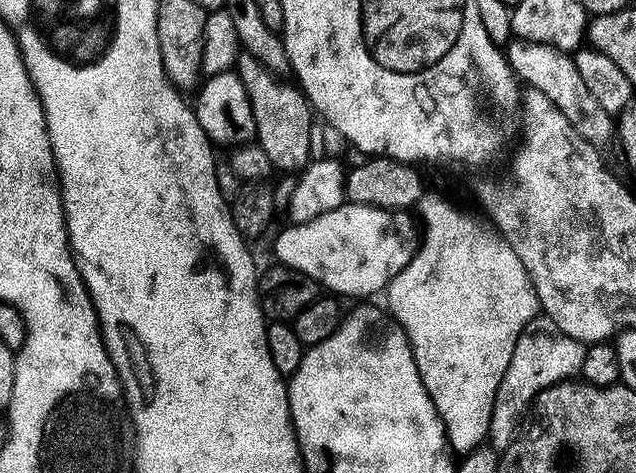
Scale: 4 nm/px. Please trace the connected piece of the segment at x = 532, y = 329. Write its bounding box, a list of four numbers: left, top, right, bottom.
[489,315,587,453]

